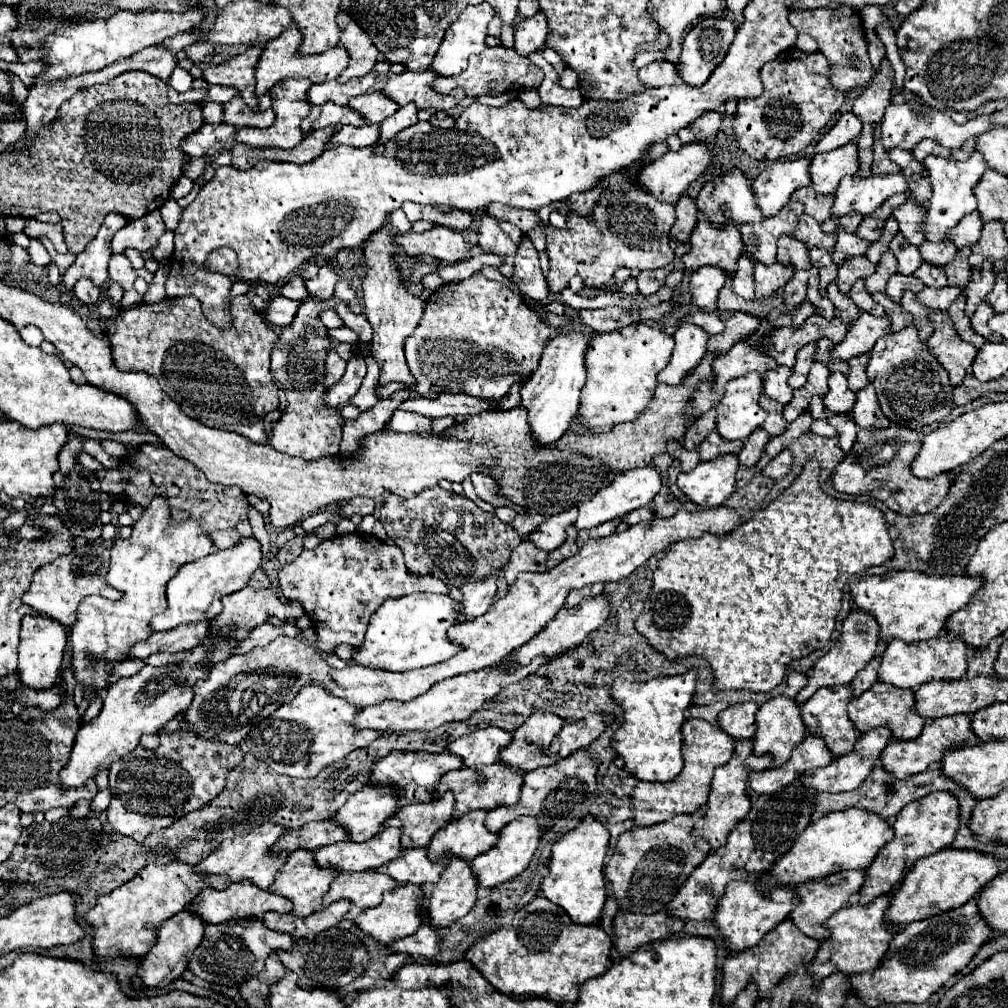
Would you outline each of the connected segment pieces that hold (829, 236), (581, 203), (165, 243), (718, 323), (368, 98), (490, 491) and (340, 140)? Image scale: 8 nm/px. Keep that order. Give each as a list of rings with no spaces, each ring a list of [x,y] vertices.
[[[803,215],[799,219],[799,225],[797,225],[793,235],[799,241],[803,241],[809,249],[811,247],[821,247],[821,249],[829,249],[831,251],[835,247],[835,241],[837,241],[835,233],[823,233],[819,223],[813,217],[807,217],[807,215]]]
[[[593,187],[593,189],[585,191],[585,193],[573,193],[565,203],[555,203],[555,207],[557,207],[559,211],[563,211],[563,209],[573,209],[573,211],[577,211],[579,215],[587,217],[587,215],[591,213],[591,209],[595,207],[597,197],[599,197],[599,189]]]
[[[165,233],[159,243],[151,249],[151,255],[157,259],[157,261],[169,261],[171,253],[173,253],[173,235],[175,233]]]
[[[693,309],[685,323],[695,323],[701,329],[705,329],[709,335],[717,335],[723,331],[723,321],[719,319],[719,313],[703,313],[703,309]]]
[[[371,91],[359,97],[351,97],[349,107],[367,117],[369,123],[381,123],[385,117],[393,115],[399,109],[399,105],[395,105],[395,101],[389,101],[389,97],[383,97],[381,91]]]
[[[475,473],[475,475],[470,475],[470,479],[474,486],[476,494],[483,501],[490,503],[494,507],[505,505],[511,507],[516,513],[527,514],[527,509],[519,505],[515,505],[510,500],[498,494],[497,486],[490,476]]]
[[[341,125],[339,131],[327,143],[327,149],[339,147],[339,145],[369,147],[369,145],[375,145],[377,141],[379,141],[379,125],[363,125],[363,127]]]

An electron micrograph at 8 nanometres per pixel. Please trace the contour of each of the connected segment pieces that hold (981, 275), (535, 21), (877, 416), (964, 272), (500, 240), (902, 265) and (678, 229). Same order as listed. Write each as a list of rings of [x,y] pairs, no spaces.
[[[983,261],[983,269],[975,269],[973,279],[965,287],[965,295],[967,295],[967,309],[965,311],[967,311],[967,315],[975,313],[979,303],[985,301],[985,297],[993,289],[993,283],[995,283],[995,273],[991,267],[991,261]]]
[[[539,11],[533,17],[521,19],[515,25],[515,51],[519,55],[539,51],[545,47],[545,37],[547,37],[547,17],[543,17],[543,11]]]
[[[871,383],[861,391],[857,391],[857,401],[851,409],[851,417],[863,429],[881,429],[881,427],[889,427],[891,423],[887,421],[887,417],[883,417],[875,397],[875,387]]]
[[[965,247],[965,249],[957,251],[955,259],[943,267],[945,273],[947,273],[949,285],[957,285],[957,287],[965,287],[967,285],[967,281],[971,277],[971,265],[967,261],[969,253],[971,253],[971,247]]]
[[[491,215],[481,217],[481,227],[479,227],[479,247],[485,249],[487,253],[493,253],[503,259],[503,265],[499,271],[503,275],[511,275],[513,269],[513,259],[515,259],[515,249],[517,245],[511,243],[511,239],[499,229],[499,223]]]
[[[895,233],[895,237],[891,239],[889,249],[891,249],[893,255],[897,257],[897,261],[899,261],[899,273],[903,273],[903,275],[913,275],[915,269],[923,263],[919,249],[913,247],[913,245],[903,237],[903,233]]]
[[[683,195],[683,197],[679,197],[675,211],[677,211],[677,221],[671,229],[671,237],[677,239],[677,241],[689,241],[689,235],[697,225],[699,209],[689,195]]]

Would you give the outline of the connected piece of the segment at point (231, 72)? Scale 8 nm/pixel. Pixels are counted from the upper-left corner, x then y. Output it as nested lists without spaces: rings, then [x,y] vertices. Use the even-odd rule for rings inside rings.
[[[249,47],[247,51],[231,57],[229,61],[205,69],[203,79],[207,83],[217,85],[231,85],[241,91],[241,97],[251,109],[257,109],[259,97],[255,97],[255,61],[263,53],[263,47]]]

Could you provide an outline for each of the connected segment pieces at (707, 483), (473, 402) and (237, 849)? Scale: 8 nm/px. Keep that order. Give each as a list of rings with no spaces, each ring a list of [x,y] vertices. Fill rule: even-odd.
[[[723,455],[711,461],[701,461],[689,473],[677,479],[679,489],[701,507],[723,505],[735,491],[735,475],[739,469],[737,455]]]
[[[515,383],[511,387],[511,393],[505,395],[501,401],[483,401],[483,399],[477,399],[477,397],[453,395],[453,393],[443,393],[437,399],[411,397],[401,403],[401,409],[415,411],[415,413],[427,415],[431,419],[447,417],[447,415],[469,417],[469,415],[475,415],[475,413],[481,413],[481,411],[489,409],[513,409],[513,407],[519,407],[519,389],[521,389],[521,385]]]
[[[263,823],[263,825],[255,827],[255,829],[251,829],[249,833],[243,833],[243,835],[237,835],[235,839],[223,841],[217,851],[213,851],[207,859],[203,859],[195,867],[195,871],[197,873],[223,873],[223,875],[229,877],[231,883],[241,881],[241,879],[251,879],[261,889],[269,889],[273,885],[273,881],[275,881],[275,873],[279,873],[279,869],[283,867],[283,861],[285,861],[285,855],[273,853],[271,845],[285,831],[287,829],[279,829],[279,825]]]

